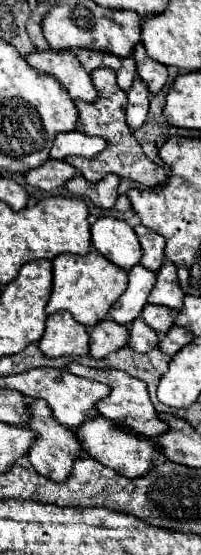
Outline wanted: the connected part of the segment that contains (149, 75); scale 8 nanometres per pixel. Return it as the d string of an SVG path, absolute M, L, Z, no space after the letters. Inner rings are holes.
M139 43L133 49L133 59L137 61L137 75L149 85L149 91L155 95L163 89L163 85L167 83L167 67L153 61L151 57L147 57L145 47Z

